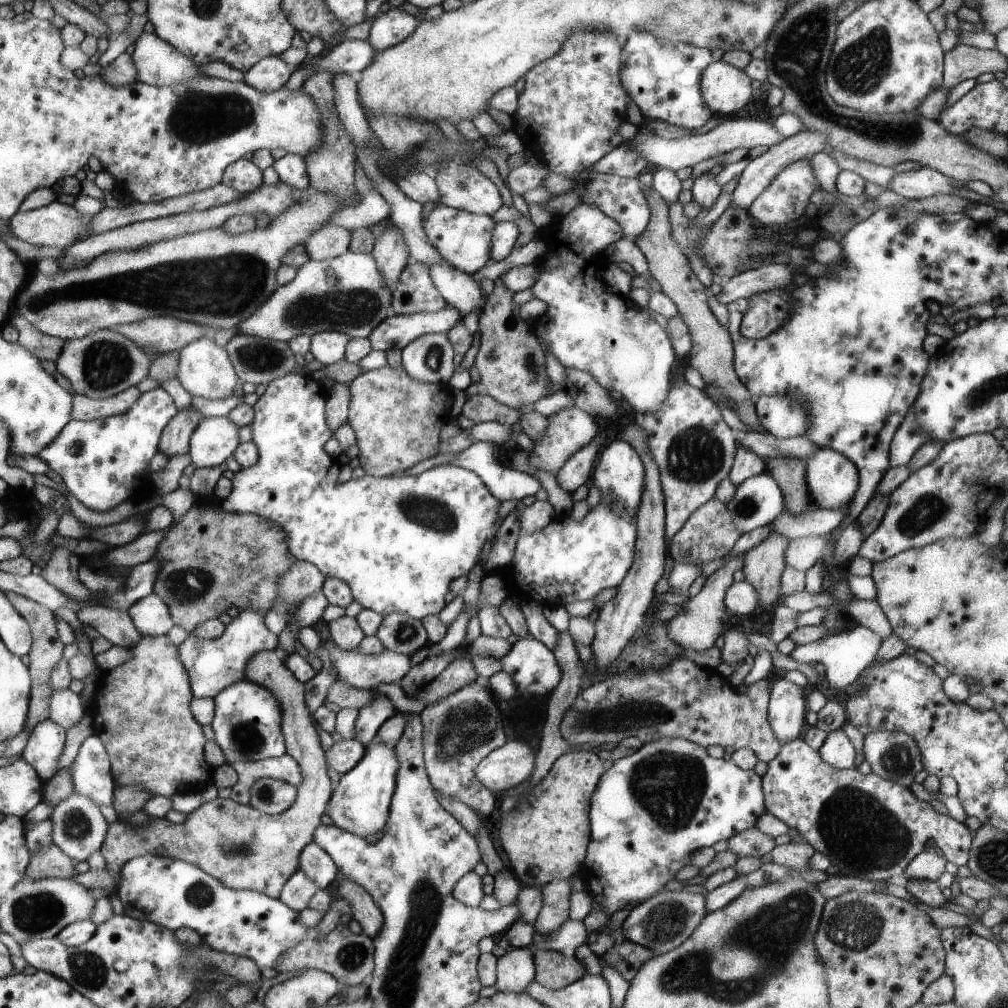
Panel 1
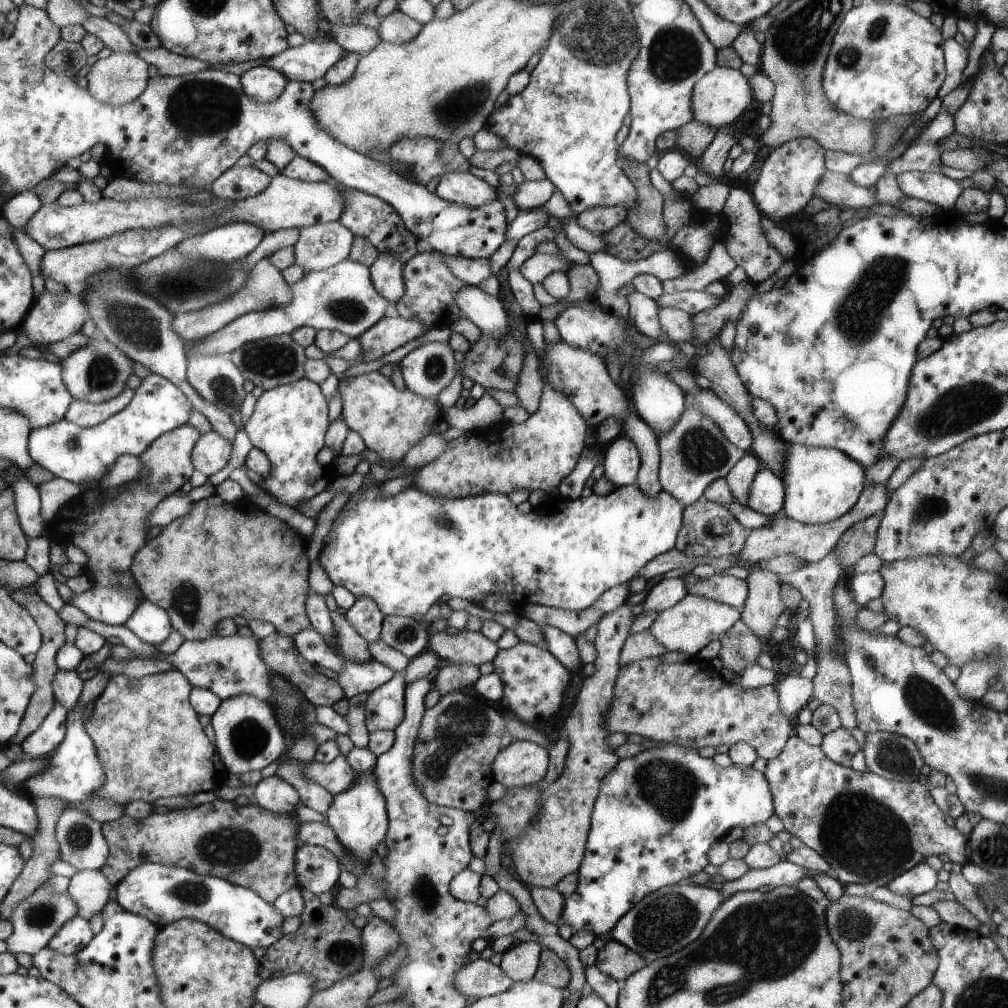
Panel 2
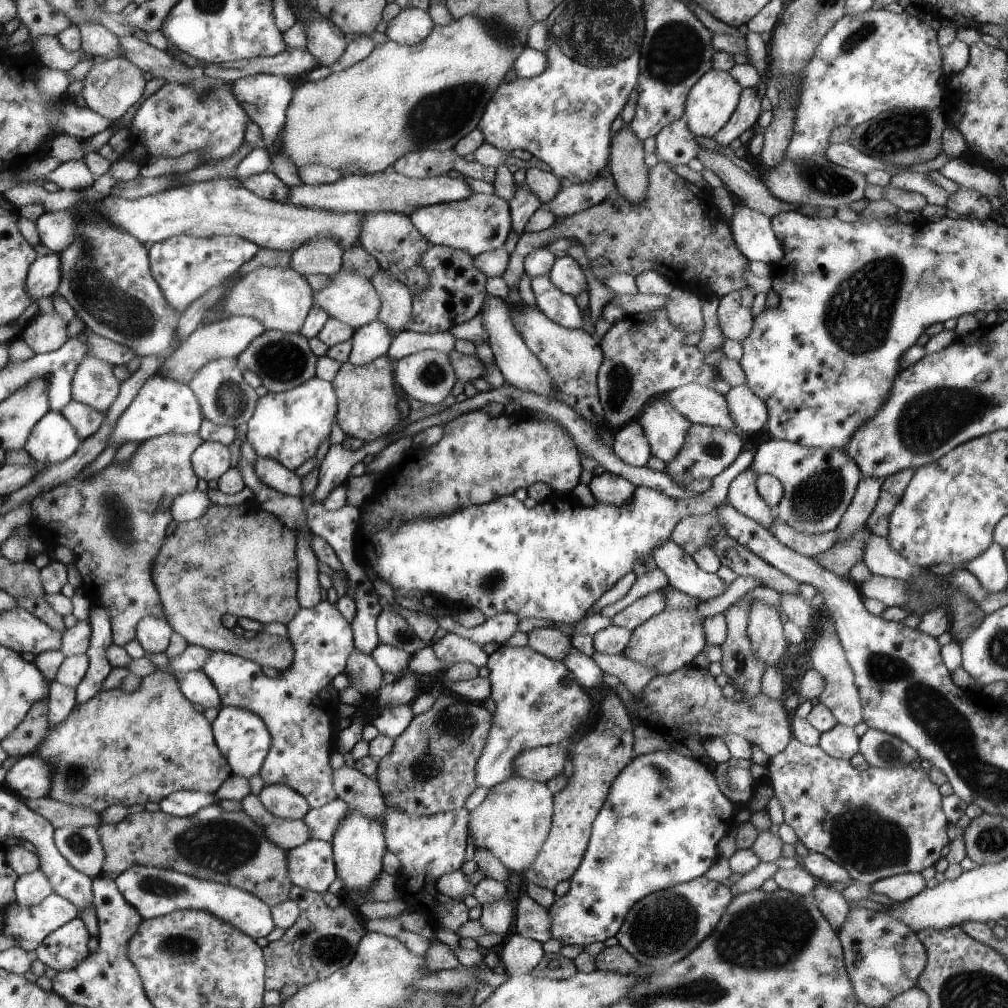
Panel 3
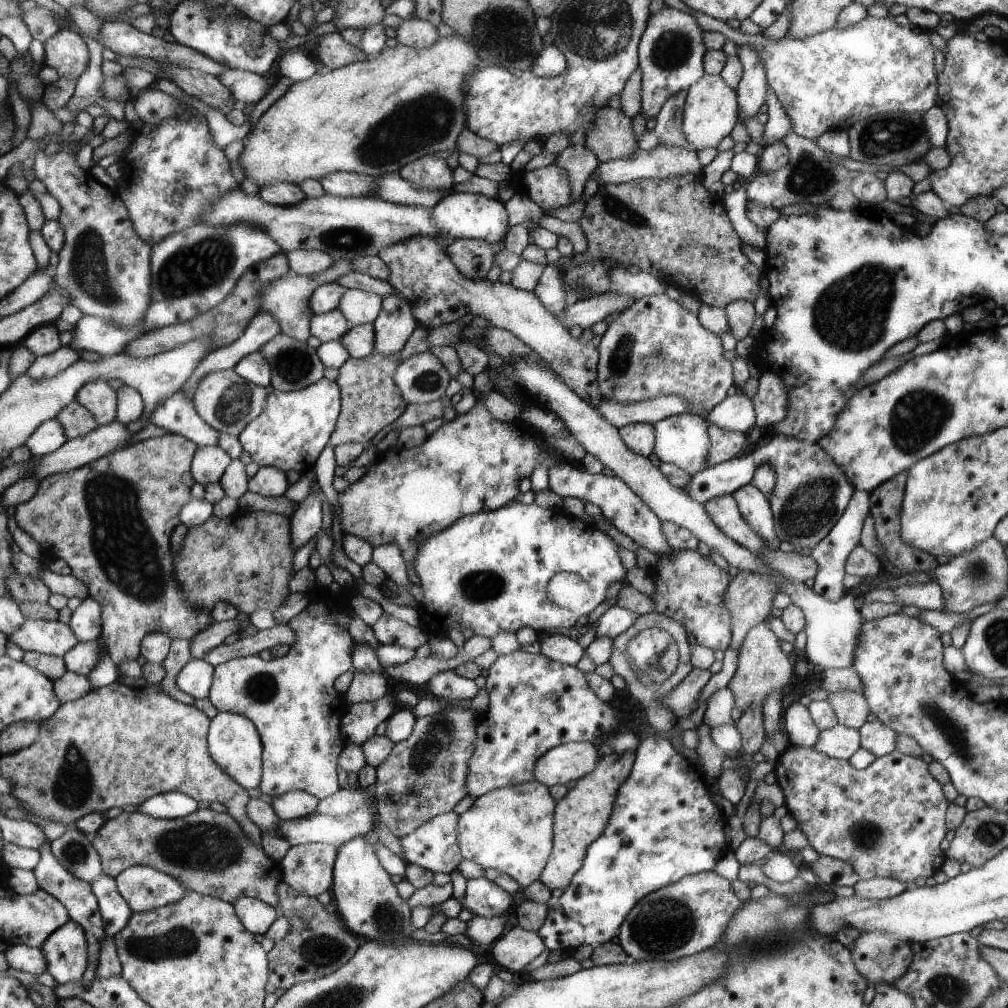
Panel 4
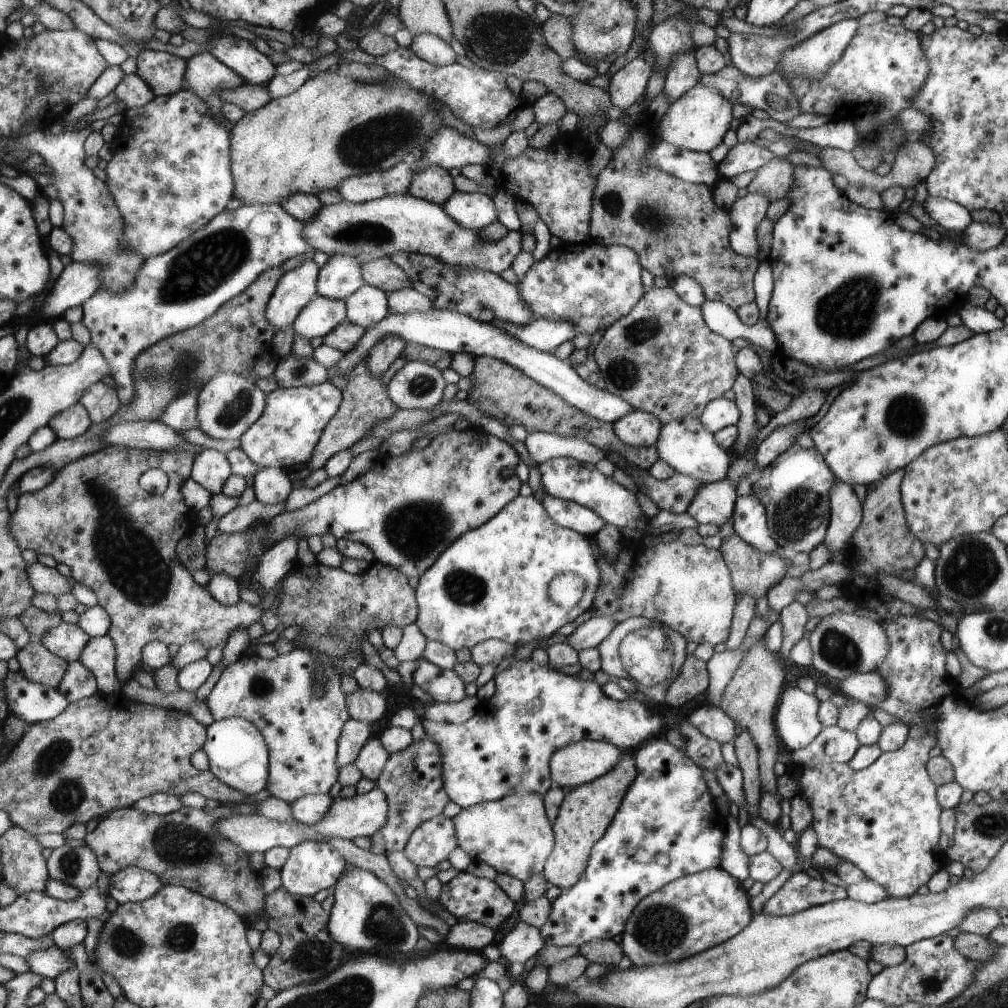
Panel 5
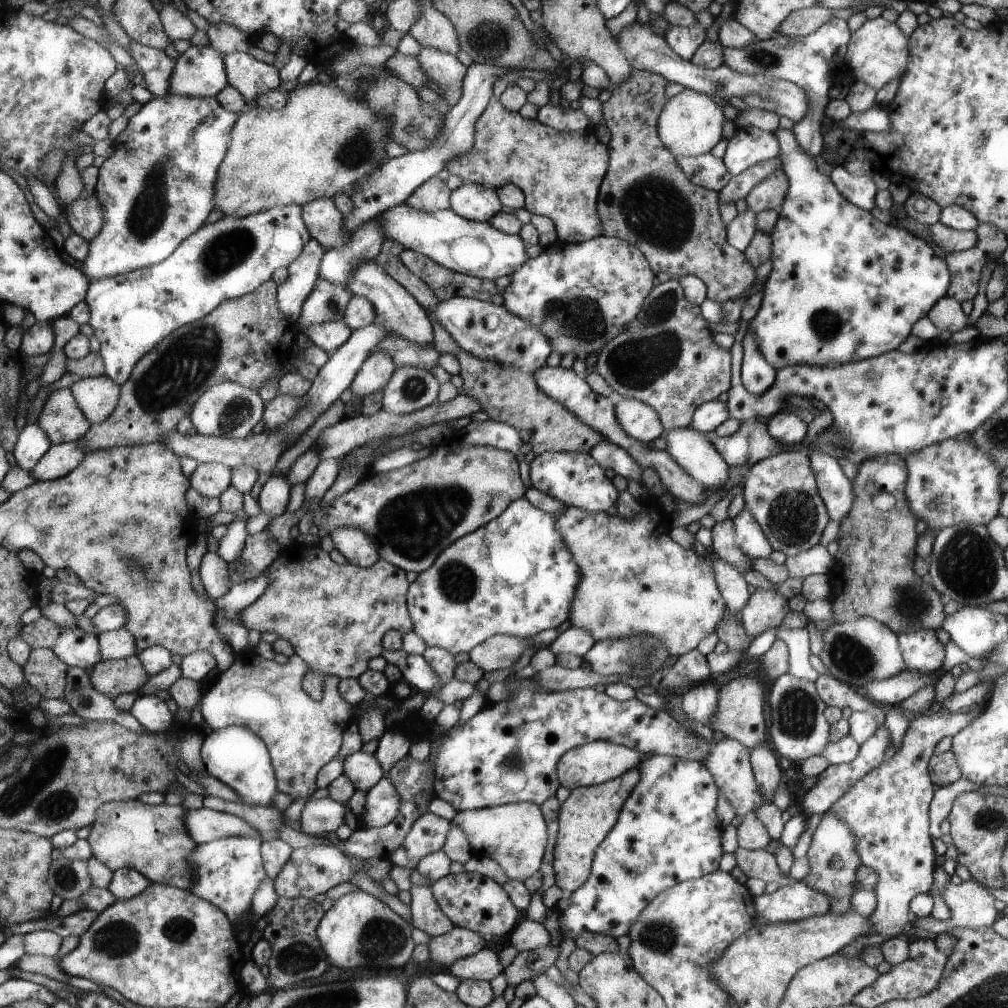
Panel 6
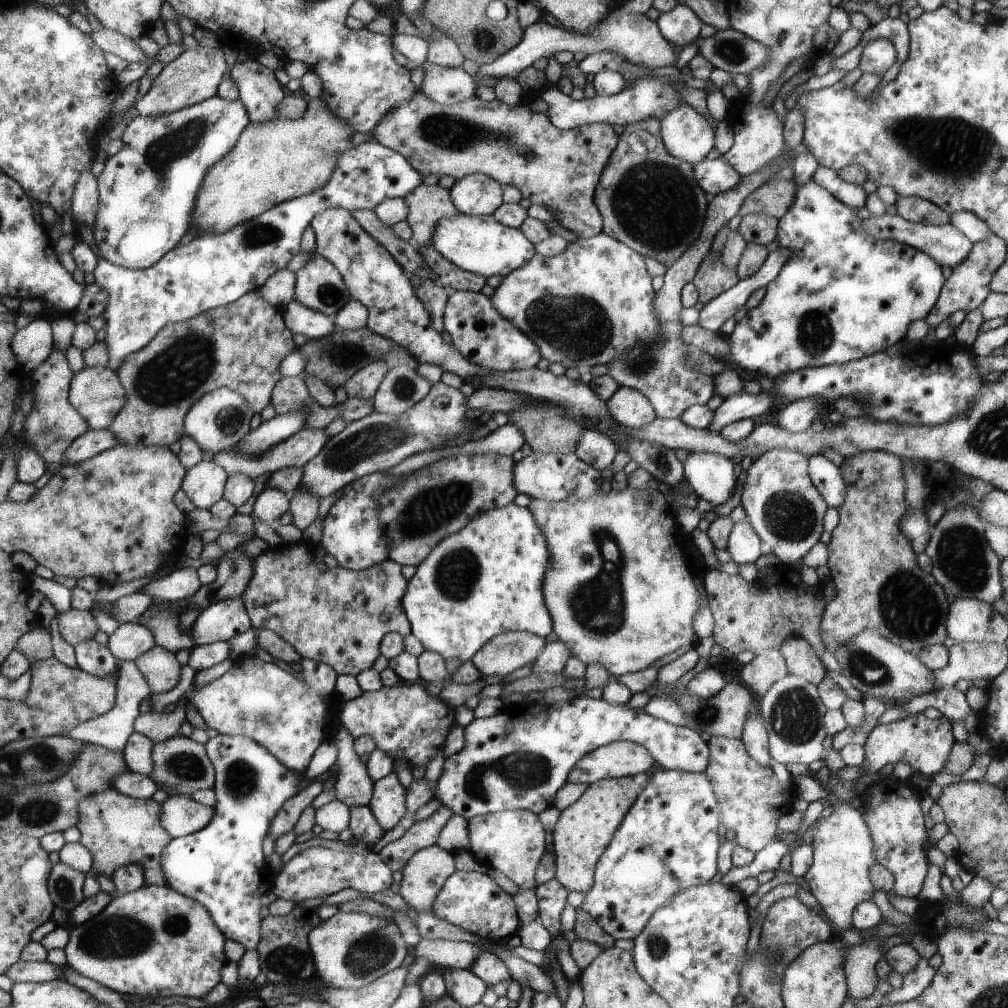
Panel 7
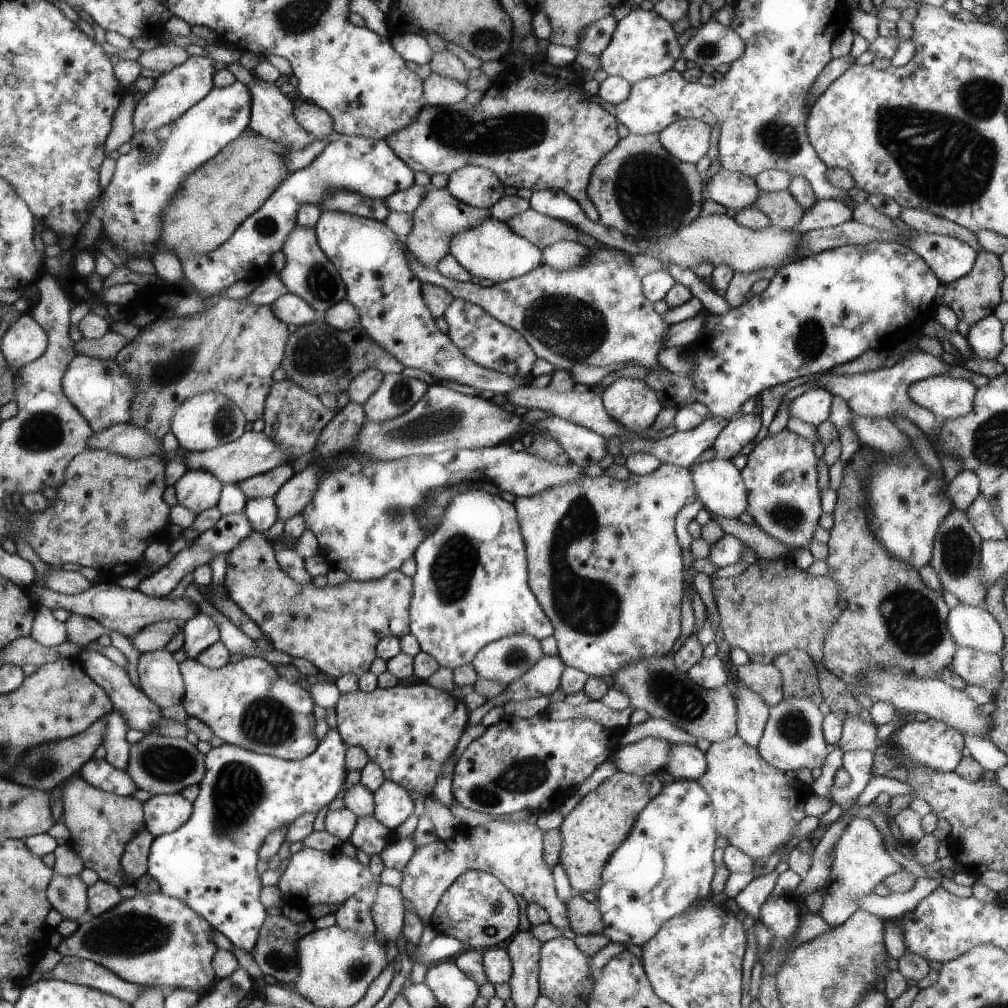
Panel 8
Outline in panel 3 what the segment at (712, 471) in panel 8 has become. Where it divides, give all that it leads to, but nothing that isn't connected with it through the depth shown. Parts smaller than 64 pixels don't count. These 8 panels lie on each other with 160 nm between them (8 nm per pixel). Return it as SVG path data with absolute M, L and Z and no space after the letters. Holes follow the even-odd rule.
M662 396L649 400L635 419L647 435L651 453L665 464L683 449L692 422L666 403Z

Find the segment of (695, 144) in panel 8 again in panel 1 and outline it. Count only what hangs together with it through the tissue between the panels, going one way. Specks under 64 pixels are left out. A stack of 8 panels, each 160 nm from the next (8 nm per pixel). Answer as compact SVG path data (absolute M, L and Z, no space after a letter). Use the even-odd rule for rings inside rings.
M713 61L703 72L700 82L701 91L704 94L705 104L709 106L714 120L723 116L735 116L752 99L751 78L742 69L730 66L728 63Z

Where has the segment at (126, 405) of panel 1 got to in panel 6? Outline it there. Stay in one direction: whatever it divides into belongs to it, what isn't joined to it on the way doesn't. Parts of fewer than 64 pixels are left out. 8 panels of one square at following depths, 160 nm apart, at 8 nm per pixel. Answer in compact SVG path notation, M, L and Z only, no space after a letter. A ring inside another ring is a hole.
M64 387L50 392L37 421L53 445L79 441L92 427L71 388Z

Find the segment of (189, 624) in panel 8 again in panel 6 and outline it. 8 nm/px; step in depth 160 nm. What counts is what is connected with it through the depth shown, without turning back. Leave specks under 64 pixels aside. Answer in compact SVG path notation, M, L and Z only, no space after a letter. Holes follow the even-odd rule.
M265 573L252 581L243 581L231 587L227 594L214 599L218 604L216 626L232 644L235 654L249 651L249 629L242 623L242 612L268 588L269 576Z

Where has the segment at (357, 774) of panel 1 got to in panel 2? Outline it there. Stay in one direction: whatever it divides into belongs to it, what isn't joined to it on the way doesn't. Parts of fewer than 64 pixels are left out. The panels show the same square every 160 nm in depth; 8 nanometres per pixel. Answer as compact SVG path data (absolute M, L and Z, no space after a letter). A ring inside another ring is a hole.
M373 771L361 773L357 782L348 791L334 795L333 804L325 815L325 821L336 830L351 857L359 863L369 863L377 846L386 839L390 827L388 800Z

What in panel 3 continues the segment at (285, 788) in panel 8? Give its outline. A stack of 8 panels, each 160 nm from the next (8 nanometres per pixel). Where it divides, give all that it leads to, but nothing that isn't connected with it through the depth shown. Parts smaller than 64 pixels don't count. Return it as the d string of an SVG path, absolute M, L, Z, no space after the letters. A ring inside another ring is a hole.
M221 707L212 725L217 744L228 758L233 772L245 778L260 774L273 742L265 721L258 714L244 708Z

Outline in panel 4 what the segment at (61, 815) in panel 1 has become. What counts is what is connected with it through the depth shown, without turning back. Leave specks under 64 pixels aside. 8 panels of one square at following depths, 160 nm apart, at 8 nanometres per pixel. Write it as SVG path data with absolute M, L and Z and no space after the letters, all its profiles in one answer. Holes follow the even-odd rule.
M70 826L62 836L52 841L53 852L61 864L77 879L88 883L95 882L104 873L104 862L93 839L93 835Z

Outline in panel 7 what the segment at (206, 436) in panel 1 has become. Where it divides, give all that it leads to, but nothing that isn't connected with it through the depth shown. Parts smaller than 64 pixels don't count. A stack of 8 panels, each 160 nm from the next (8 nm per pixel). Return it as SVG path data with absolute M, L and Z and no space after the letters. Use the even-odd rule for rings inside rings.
M205 458L188 470L182 490L195 506L211 510L223 498L229 477L213 458Z

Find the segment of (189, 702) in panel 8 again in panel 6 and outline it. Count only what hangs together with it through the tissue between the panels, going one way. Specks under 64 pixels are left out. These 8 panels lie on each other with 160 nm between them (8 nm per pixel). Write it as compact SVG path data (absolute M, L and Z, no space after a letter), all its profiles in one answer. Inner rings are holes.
M252 651L236 654L236 661L229 670L219 673L217 680L204 693L201 704L203 720L213 730L239 725L249 727L264 738L276 770L278 789L289 794L292 800L309 799L315 794L315 790L318 789L318 774L325 765L337 757L339 750L343 748L343 734L356 718L355 706L347 702L339 692L339 678L325 685L323 698L315 700L304 687L304 678L309 672L308 662L297 654L290 657L284 665L273 660L258 660ZM143 695L133 698L130 714L142 724L144 728L154 733L161 733L166 728L167 714L164 700L156 695Z

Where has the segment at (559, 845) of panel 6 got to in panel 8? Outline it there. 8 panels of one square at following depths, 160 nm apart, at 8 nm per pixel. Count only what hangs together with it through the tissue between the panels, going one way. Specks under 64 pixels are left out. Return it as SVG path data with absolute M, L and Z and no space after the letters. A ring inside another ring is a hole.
M617 771L585 794L572 811L562 818L557 828L562 840L558 862L566 870L573 890L581 894L599 890L603 866L631 833L640 810L660 793L661 787L661 782L653 773L640 777Z

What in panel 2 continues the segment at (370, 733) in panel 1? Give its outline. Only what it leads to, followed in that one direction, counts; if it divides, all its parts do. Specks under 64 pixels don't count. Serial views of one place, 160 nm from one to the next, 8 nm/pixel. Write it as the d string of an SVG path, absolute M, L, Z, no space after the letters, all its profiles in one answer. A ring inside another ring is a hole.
M406 670L374 690L366 704L367 726L373 731L395 731L406 717Z

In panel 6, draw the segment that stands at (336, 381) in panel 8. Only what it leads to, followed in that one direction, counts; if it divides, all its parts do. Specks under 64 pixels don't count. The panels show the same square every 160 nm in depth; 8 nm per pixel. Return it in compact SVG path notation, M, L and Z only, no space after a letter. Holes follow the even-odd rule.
M389 335L383 342L380 342L373 350L388 352L396 366L414 366L422 369L431 370L433 366L437 366L440 353L435 350L433 345L421 345L412 340L405 339L401 335Z

